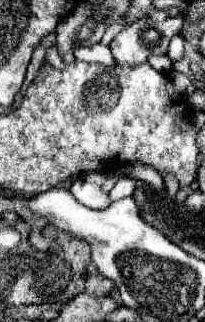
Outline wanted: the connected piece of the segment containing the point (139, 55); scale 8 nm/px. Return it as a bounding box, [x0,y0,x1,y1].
[110,18,184,66]

